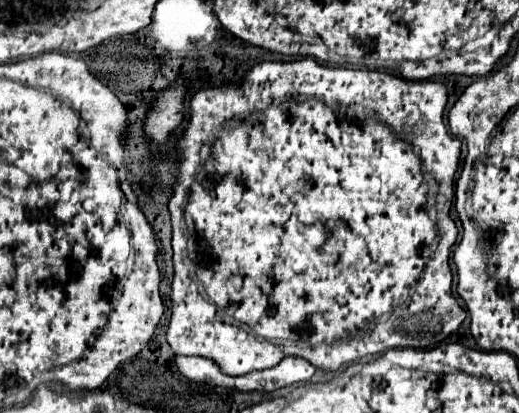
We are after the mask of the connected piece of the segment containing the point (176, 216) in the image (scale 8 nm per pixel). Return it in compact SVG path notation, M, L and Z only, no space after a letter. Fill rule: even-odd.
M311 57L299 59L299 61L287 61L287 63L281 63L281 61L265 61L265 63L259 63L259 65L255 65L255 67L247 73L245 83L243 83L241 89L233 89L233 87L205 87L205 89L197 91L195 97L191 99L191 121L189 121L189 125L187 125L183 137L177 141L179 149L181 149L181 175L179 175L177 185L173 187L175 193L173 193L171 201L169 201L169 211L171 211L171 221L173 221L173 263L175 263L175 279L173 279L173 293L171 293L171 299L173 299L173 315L171 315L171 323L169 323L169 331L167 331L167 341L169 341L171 349L173 349L177 355L201 355L201 357L213 359L213 361L221 367L221 371L227 373L227 375L245 375L245 373L249 373L249 371L269 369L269 367L275 367L275 365L277 365L283 357L287 357L287 355L297 355L297 357L307 359L309 363L313 363L313 365L319 367L319 369L335 371L335 369L339 369L341 365L349 365L349 363L353 363L353 361L359 361L359 359L365 357L365 355L383 353L383 351L387 351L387 349L405 349L405 347L425 349L425 347L435 347L435 345L439 345L443 339L447 339L451 333L455 333L455 331L459 329L459 325L463 323L463 319L465 319L465 309L459 305L459 301L457 301L457 299L453 297L453 293L451 293L449 253L451 253L451 247L453 247L453 243L455 243L455 239L457 239L457 227L455 227L455 223L453 223L451 217L449 217L449 209L451 209L453 195L455 195L455 191L453 191L453 179L455 179L455 169L457 169L457 165L459 165L461 141L455 139L455 137L451 137L451 135L447 133L445 125L443 125L443 109L445 109L445 103L447 103L447 91L445 91L445 87L443 87L441 83L437 83L437 81L407 81L407 79L399 77L397 73L387 73L387 71L381 71L381 69L329 67L329 65L315 63L315 59L311 59ZM419 157L421 157L423 167L427 167L427 171L431 173L431 177L437 181L437 193L435 193L435 207L437 207L435 225L437 225L437 227L433 227L433 221L431 221L429 215L425 213L427 191L429 191L429 187L427 187L427 181L425 181L425 177L423 177L423 167L421 167L421 163L419 163ZM187 227L189 227L189 233L191 233L191 239L189 239L189 255L191 255L191 259L193 259L195 265L197 265L197 281L205 285L207 299L209 299L211 303L217 303L217 309L219 309L219 313L221 313L225 319L239 321L239 323L251 327L253 333L251 333L251 331L245 331L245 327L239 327L239 325L235 325L235 323L223 323L223 319L219 319L219 315L215 315L215 307L211 307L211 303L207 303L207 299L203 299L203 297L199 295L199 287L195 287L195 279L191 279L191 275L187 275ZM435 237L439 237L439 245L437 245L437 251L431 253L431 251L427 249L427 245L429 245ZM361 331L365 331L363 337L351 337L351 335L359 335ZM285 339L295 339L295 341L283 343Z

